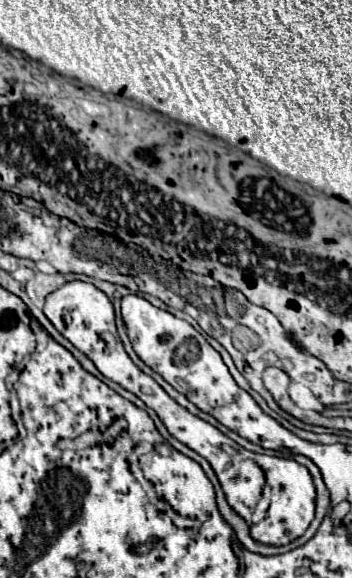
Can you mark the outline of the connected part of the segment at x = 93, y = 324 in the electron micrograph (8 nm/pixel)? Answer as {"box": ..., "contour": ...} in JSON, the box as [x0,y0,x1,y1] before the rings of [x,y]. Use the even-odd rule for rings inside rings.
{"box":[43,281,315,545],"contour":[[[85,281],[65,283],[61,289],[47,295],[43,313],[65,339],[69,339],[83,355],[87,355],[95,363],[95,367],[107,379],[111,379],[111,381],[119,383],[123,389],[135,393],[149,409],[153,409],[159,415],[159,419],[163,421],[167,431],[177,441],[181,441],[183,445],[187,445],[189,449],[193,449],[195,453],[199,453],[201,457],[205,457],[211,463],[211,467],[221,483],[221,489],[227,497],[229,507],[239,517],[245,519],[245,523],[251,529],[251,537],[257,543],[287,545],[307,531],[309,523],[315,517],[315,485],[313,485],[309,471],[293,459],[269,457],[269,455],[259,455],[259,453],[247,451],[241,445],[237,445],[235,441],[231,441],[229,437],[225,437],[219,429],[215,429],[207,421],[191,415],[185,407],[177,405],[161,389],[161,385],[155,383],[149,375],[145,375],[141,369],[137,369],[137,365],[125,353],[123,343],[115,329],[113,305],[103,291],[99,291],[97,287],[93,287],[91,283],[85,283]],[[265,485],[271,487],[271,505],[267,509],[265,519],[255,525],[255,523],[251,523],[251,513],[253,513],[257,501],[261,499]]]}

